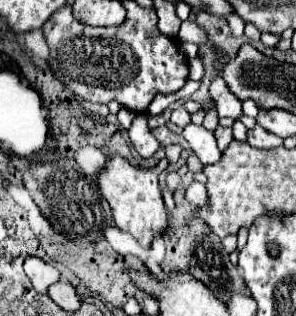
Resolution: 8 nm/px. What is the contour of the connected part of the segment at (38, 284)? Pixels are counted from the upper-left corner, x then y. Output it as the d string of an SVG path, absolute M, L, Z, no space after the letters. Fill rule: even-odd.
M28 257L24 261L24 271L30 277L30 281L32 281L32 285L34 285L34 289L38 293L46 293L48 287L54 285L58 281L58 277L60 277L58 269L54 269L52 265L44 263L38 257Z

